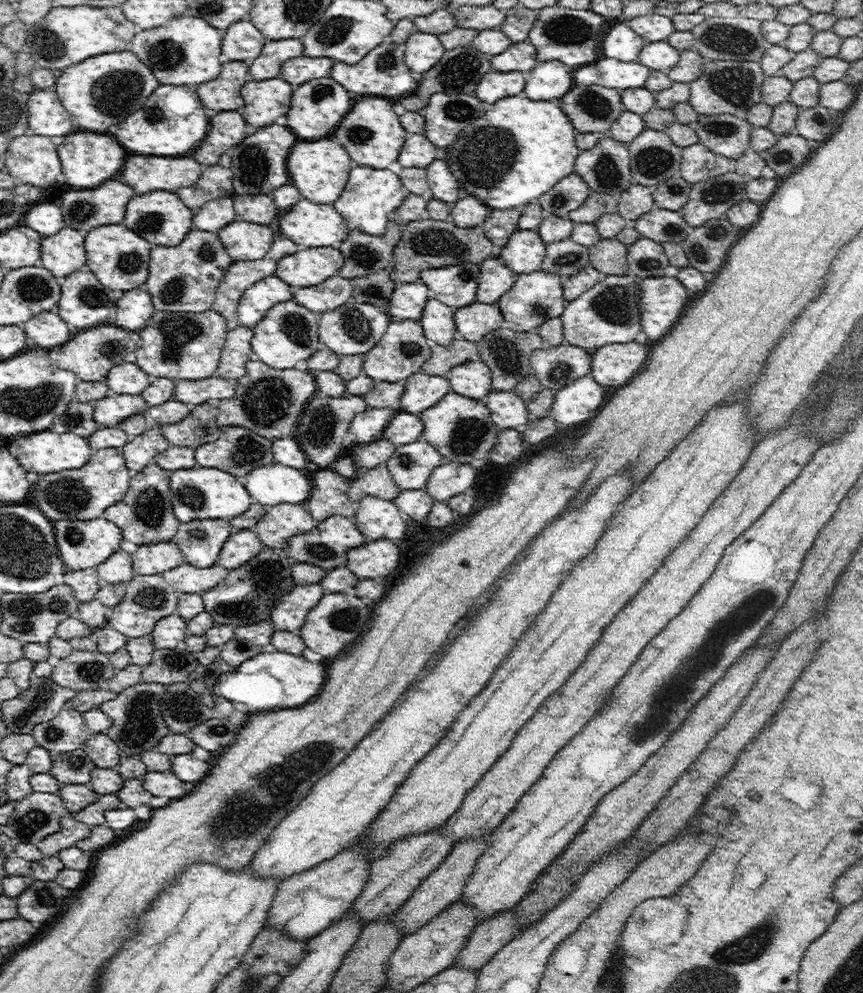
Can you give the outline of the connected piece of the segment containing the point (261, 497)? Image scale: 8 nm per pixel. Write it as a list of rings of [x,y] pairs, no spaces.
[[[279,463],[258,466],[247,476],[246,491],[269,511],[280,503],[302,503],[310,496],[308,478]]]

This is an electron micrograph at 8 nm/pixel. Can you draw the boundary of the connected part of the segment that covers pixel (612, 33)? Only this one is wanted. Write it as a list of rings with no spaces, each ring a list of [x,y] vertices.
[[[623,22],[614,26],[607,33],[602,44],[604,56],[620,61],[637,61],[644,42],[627,23]]]

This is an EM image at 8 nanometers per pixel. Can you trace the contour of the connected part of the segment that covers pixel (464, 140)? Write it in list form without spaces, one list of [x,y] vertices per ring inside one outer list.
[[[508,96],[504,100],[497,100],[480,120],[474,118],[468,124],[451,146],[446,148],[445,160],[461,188],[487,204],[490,209],[525,207],[574,171],[574,160],[582,151],[574,144],[574,134],[577,132],[572,126],[560,106],[544,100],[534,102],[526,96]]]

